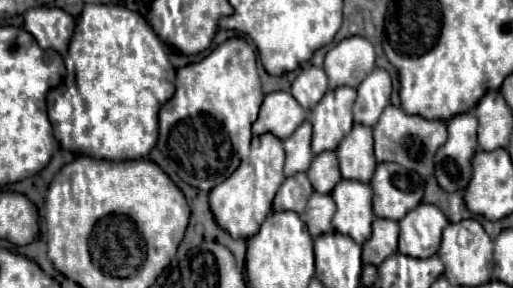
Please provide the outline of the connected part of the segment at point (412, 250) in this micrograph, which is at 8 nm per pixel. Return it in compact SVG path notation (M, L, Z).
M419 203L399 221L399 253L409 257L431 257L441 245L441 233L449 225L443 211L435 205Z

